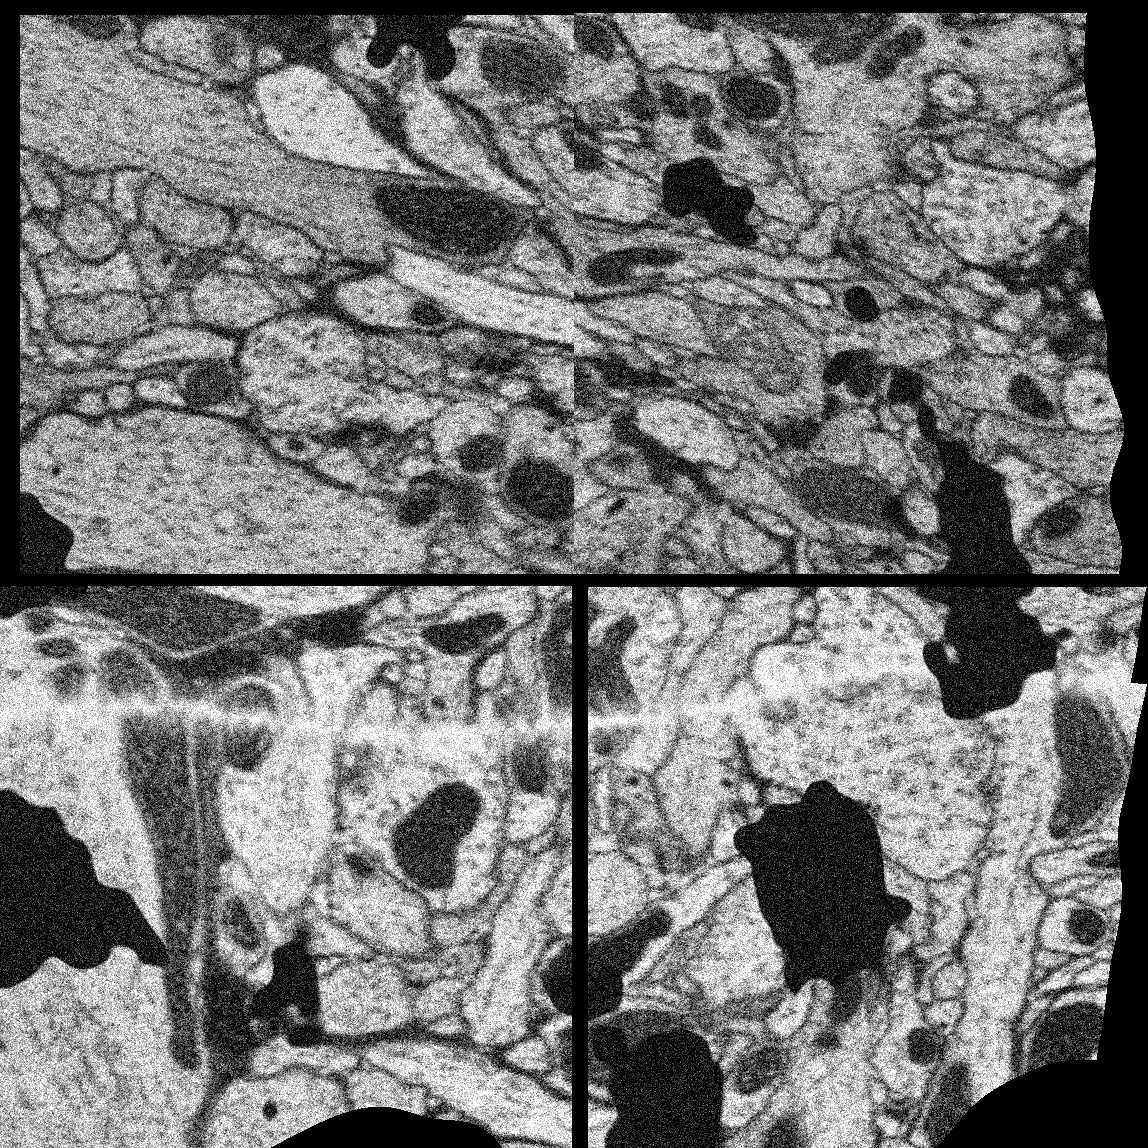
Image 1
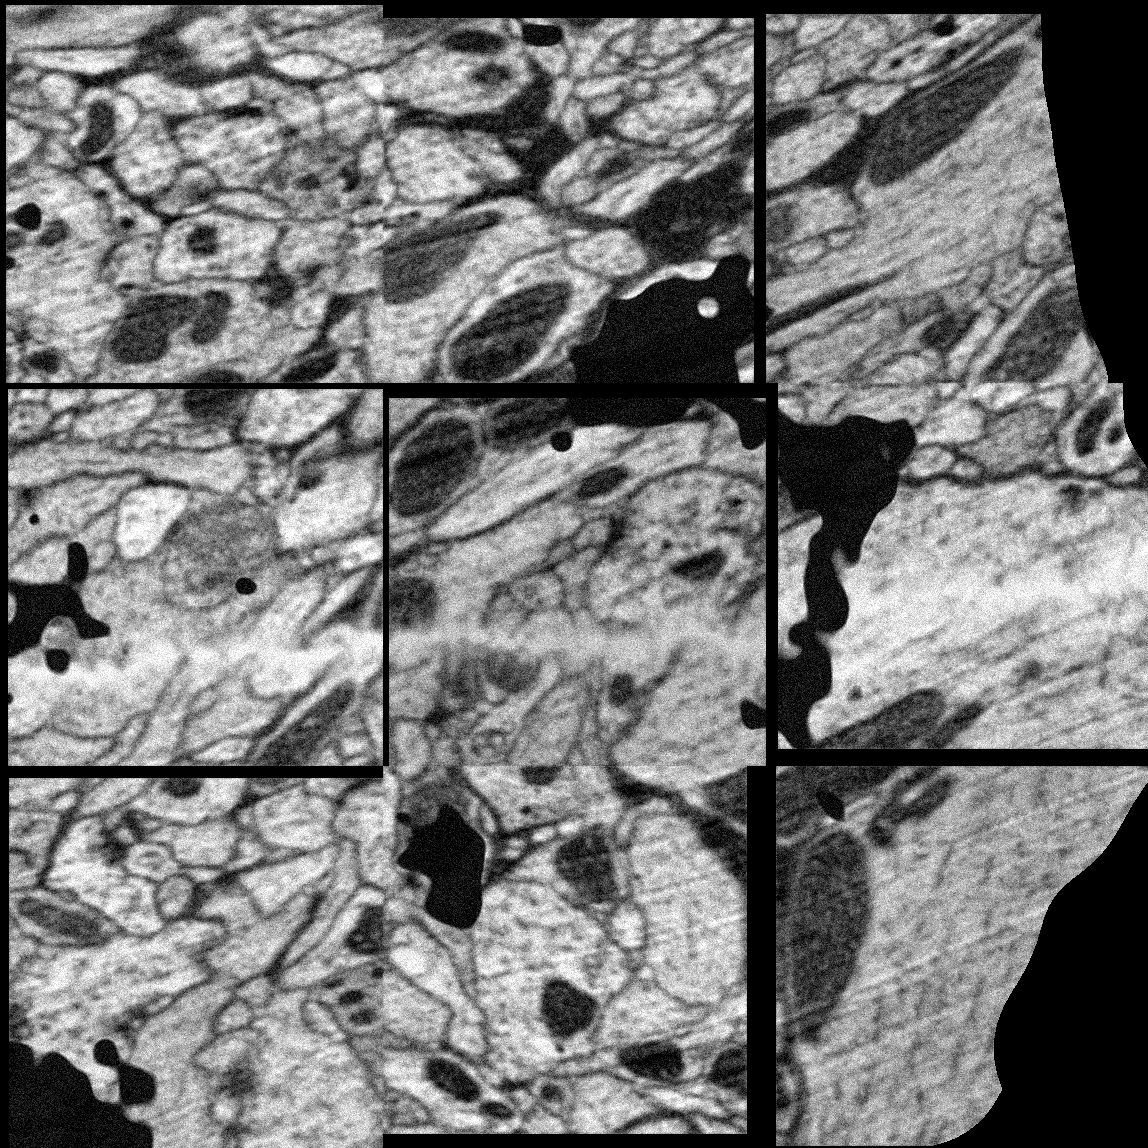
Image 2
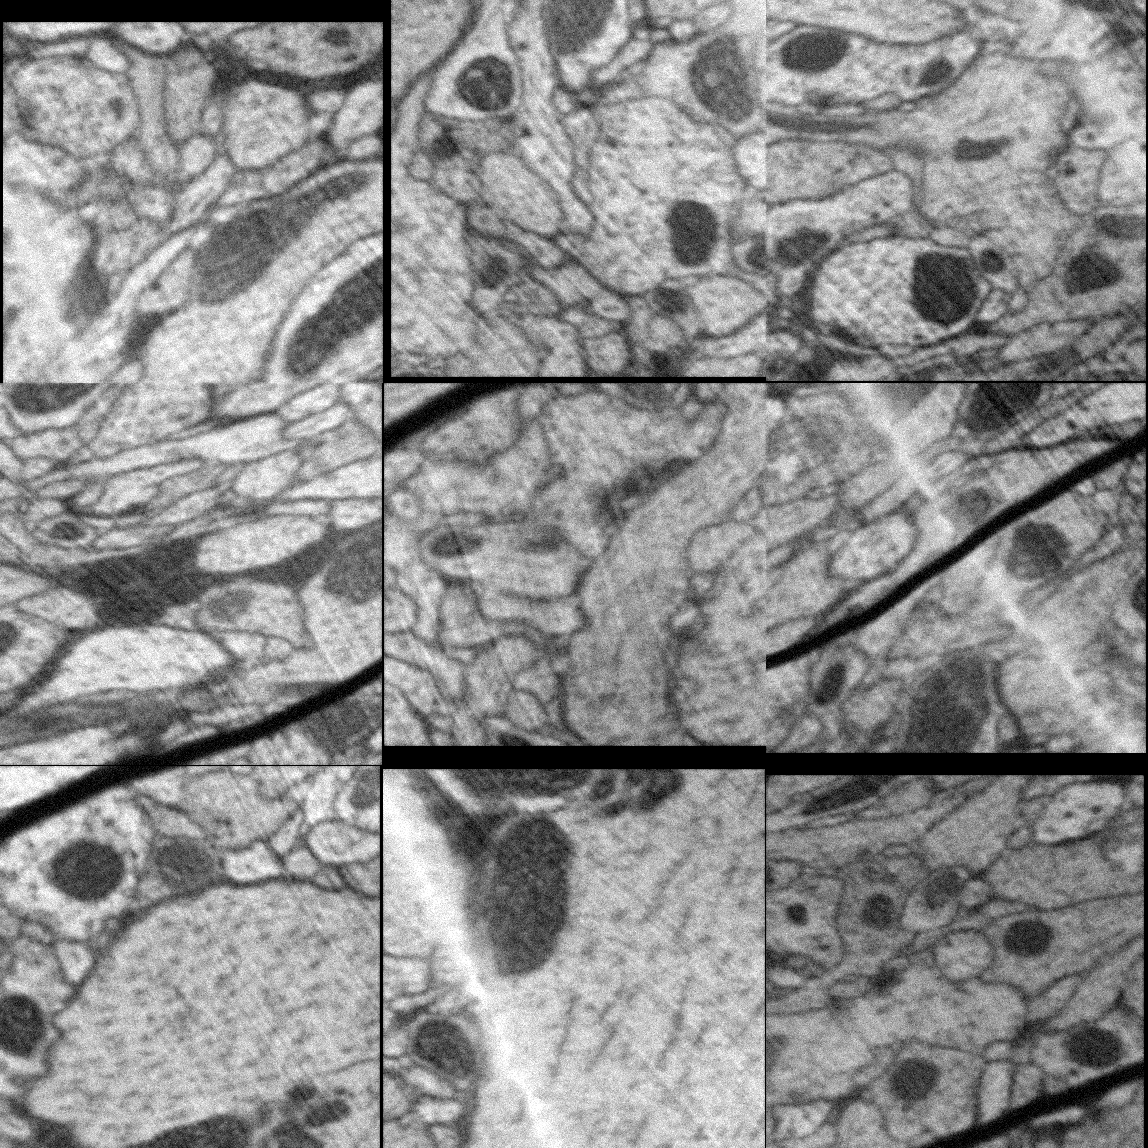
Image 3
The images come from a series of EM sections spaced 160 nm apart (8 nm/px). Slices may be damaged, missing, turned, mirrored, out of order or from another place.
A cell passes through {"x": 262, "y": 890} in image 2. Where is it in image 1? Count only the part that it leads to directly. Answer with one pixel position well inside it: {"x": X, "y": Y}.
{"x": 927, "y": 758}

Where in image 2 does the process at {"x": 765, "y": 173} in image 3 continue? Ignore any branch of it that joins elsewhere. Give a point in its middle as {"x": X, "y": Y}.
{"x": 628, "y": 927}

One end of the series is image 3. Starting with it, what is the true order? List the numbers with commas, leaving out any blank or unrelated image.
3, 2, 1

